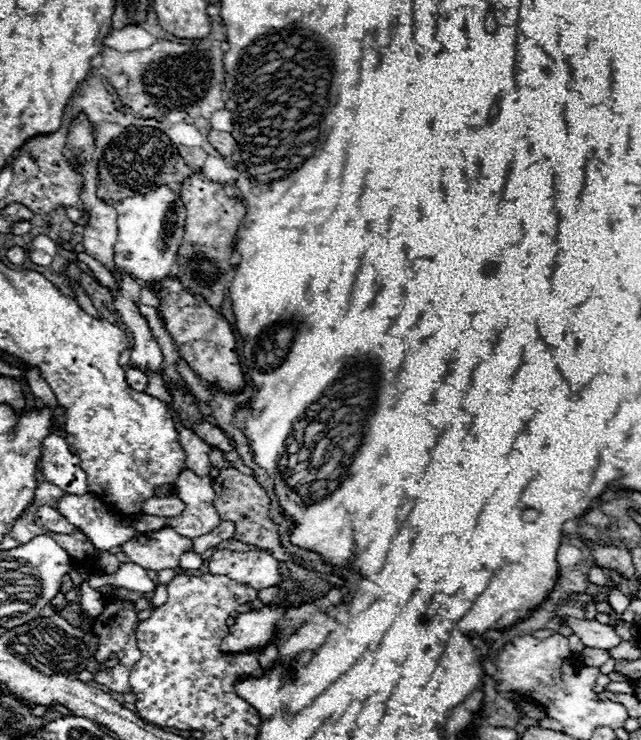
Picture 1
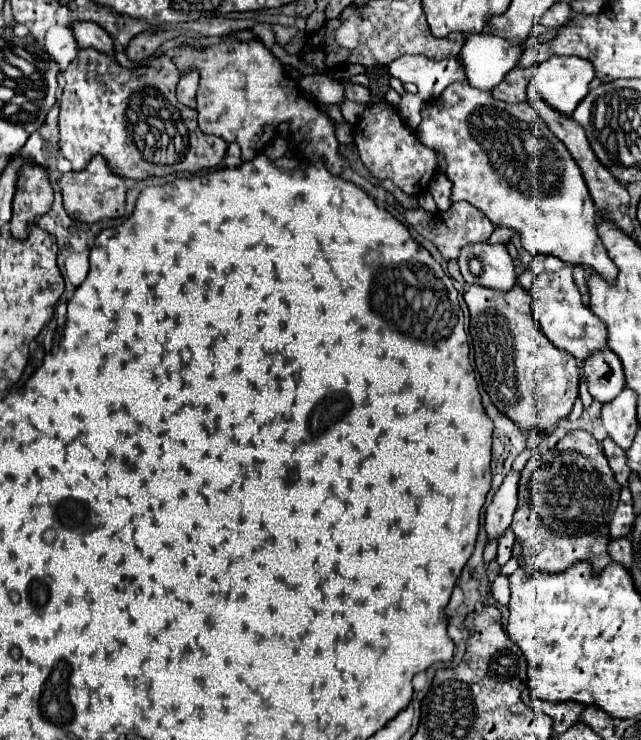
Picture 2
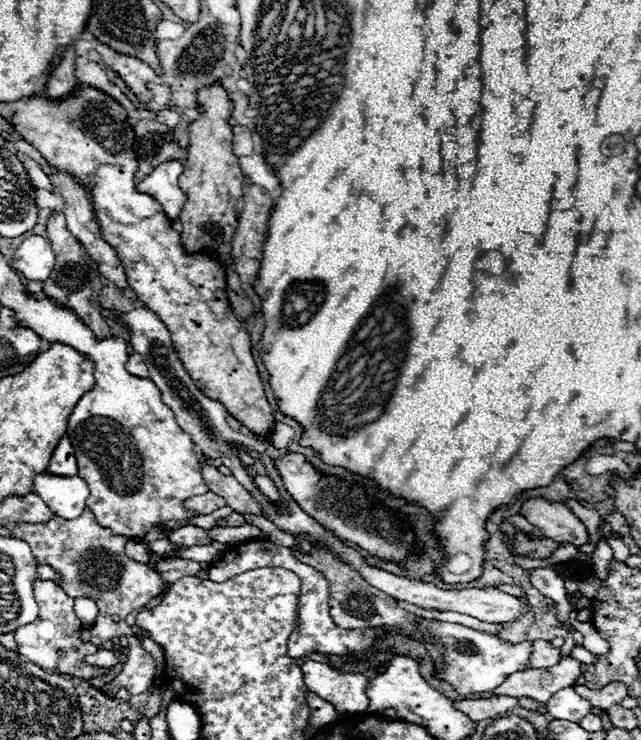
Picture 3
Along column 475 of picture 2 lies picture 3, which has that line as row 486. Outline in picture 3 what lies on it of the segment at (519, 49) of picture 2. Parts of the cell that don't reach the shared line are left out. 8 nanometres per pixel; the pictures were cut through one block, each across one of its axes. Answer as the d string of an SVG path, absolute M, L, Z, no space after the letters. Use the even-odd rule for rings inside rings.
M42 472L36 476L34 492L52 508L56 516L66 520L78 518L86 508L88 498L88 484L82 478L68 478L68 476L48 476Z

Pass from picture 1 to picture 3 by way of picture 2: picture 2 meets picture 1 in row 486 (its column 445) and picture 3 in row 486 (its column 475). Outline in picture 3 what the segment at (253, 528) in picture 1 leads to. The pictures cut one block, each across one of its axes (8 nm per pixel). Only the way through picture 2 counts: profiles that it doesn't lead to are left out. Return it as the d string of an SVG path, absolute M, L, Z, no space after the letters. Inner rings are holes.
M202 466L202 478L208 490L222 496L226 500L226 506L230 506L234 512L242 516L266 516L262 506L256 504L256 498L234 476L224 476L214 466Z

